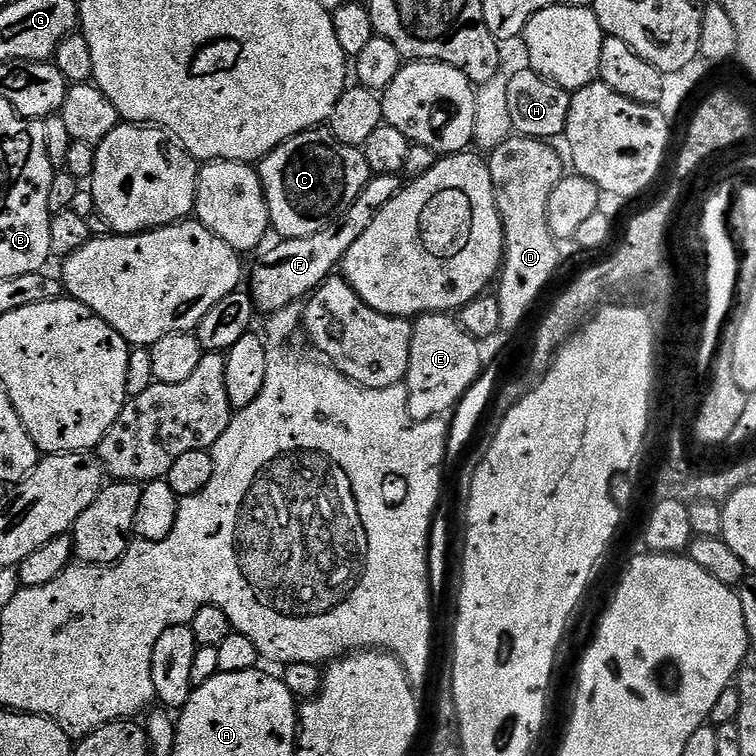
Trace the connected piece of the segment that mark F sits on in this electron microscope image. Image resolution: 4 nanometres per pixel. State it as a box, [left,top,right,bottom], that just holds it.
[250,175,402,314]

